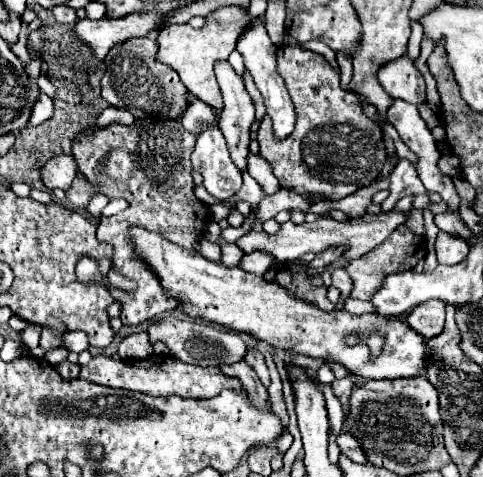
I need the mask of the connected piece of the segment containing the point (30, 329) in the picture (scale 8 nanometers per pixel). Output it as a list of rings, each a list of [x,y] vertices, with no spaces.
[[[29,324],[20,335],[22,335],[22,343],[24,347],[28,347],[28,351],[32,351],[34,347],[39,346],[42,327],[39,325]]]

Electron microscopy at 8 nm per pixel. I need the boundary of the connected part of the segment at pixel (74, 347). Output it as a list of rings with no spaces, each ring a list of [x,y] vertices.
[[[72,331],[72,333],[64,333],[64,341],[62,341],[68,351],[76,351],[76,353],[82,353],[90,347],[90,341],[88,341],[88,333],[84,331]]]

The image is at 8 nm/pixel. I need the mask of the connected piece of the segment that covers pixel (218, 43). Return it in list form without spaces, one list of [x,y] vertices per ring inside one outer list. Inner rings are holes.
[[[224,7],[218,9],[216,13],[206,15],[206,25],[200,29],[188,27],[188,23],[184,25],[166,25],[164,29],[160,29],[158,33],[158,53],[156,53],[156,61],[166,63],[170,67],[174,67],[182,79],[182,83],[186,85],[186,89],[198,97],[200,101],[208,103],[214,109],[222,109],[222,93],[214,75],[214,63],[218,59],[228,59],[228,55],[234,51],[236,41],[240,37],[240,33],[248,27],[250,17],[246,17],[246,9],[242,7]]]

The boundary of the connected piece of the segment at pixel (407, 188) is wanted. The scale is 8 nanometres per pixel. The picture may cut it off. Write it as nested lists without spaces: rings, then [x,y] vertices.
[[[400,159],[398,165],[394,167],[392,175],[390,175],[390,197],[382,203],[382,211],[388,213],[394,209],[396,201],[400,201],[406,195],[428,195],[430,199],[434,199],[434,193],[424,191],[424,185],[418,177],[416,165],[410,163],[408,159]]]

